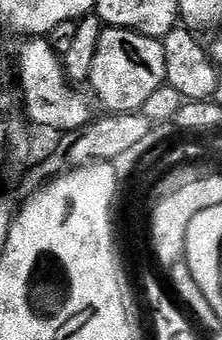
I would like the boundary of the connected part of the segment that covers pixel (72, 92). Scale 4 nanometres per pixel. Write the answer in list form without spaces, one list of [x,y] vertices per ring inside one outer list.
[[[29,38],[24,41],[21,53],[17,56],[17,80],[21,83],[21,100],[25,103],[25,112],[29,115],[29,120],[33,124],[38,124],[41,128],[50,128],[56,134],[66,134],[68,132],[79,131],[88,126],[94,119],[94,105],[85,101],[85,96],[74,85],[70,84],[65,76],[65,65],[62,57],[53,51],[48,39]]]

